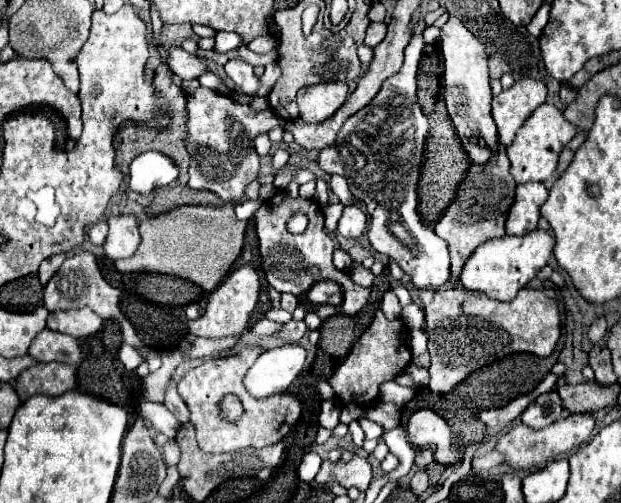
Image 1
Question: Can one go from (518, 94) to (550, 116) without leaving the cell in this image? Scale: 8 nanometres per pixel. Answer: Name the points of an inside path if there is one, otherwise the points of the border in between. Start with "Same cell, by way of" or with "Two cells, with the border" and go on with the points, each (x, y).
Two cells, with the border (506, 149), (511, 144), (514, 144), (517, 132), (521, 129), (521, 126), (535, 113), (537, 108), (541, 107), (541, 104), (546, 103)

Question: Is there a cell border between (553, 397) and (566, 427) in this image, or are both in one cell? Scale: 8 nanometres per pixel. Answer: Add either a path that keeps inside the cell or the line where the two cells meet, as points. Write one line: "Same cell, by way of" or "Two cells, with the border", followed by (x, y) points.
Two cells, with the border (522, 423), (529, 428), (540, 430), (562, 418)

